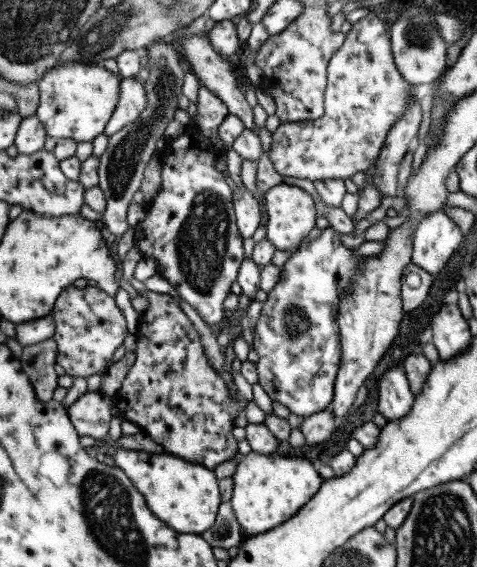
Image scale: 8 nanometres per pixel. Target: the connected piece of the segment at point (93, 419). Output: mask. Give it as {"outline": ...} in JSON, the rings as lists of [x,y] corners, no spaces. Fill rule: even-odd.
{"outline":[[[98,391],[83,393],[67,407],[66,416],[79,437],[92,437],[97,443],[105,441],[112,399]]]}

